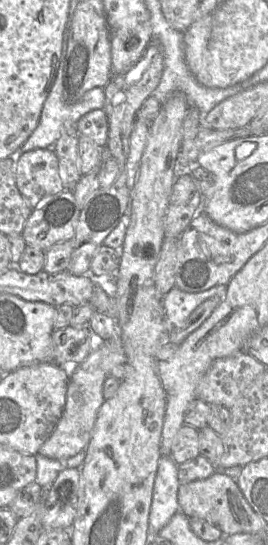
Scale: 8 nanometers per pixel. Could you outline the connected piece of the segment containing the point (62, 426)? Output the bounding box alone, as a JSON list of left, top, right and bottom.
[39,335,124,460]

